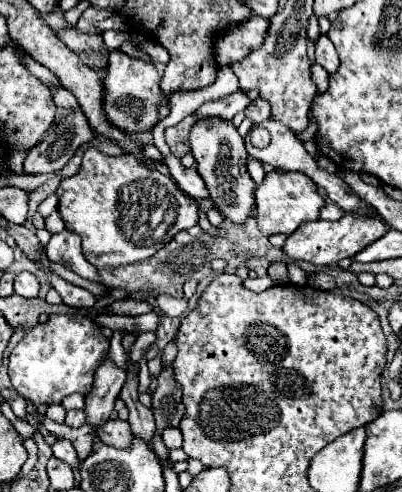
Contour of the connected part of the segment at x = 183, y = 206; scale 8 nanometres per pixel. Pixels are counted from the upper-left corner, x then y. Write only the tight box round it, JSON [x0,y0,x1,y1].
[57,148,199,268]

